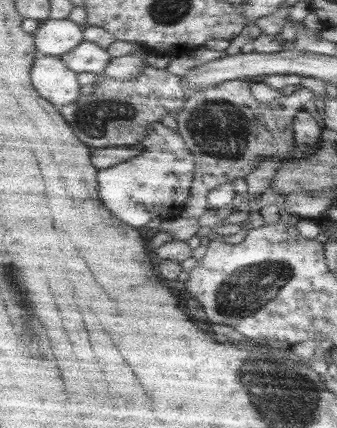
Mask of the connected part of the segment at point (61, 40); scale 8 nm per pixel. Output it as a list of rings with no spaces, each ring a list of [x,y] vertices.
[[[47,20],[47,22],[43,22],[43,26],[35,34],[37,52],[53,56],[53,58],[61,58],[63,54],[71,54],[73,50],[83,46],[83,42],[85,42],[83,32],[85,32],[85,26],[79,26],[79,24],[71,22],[71,20]]]

